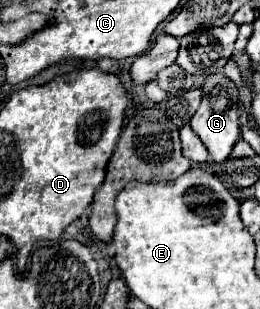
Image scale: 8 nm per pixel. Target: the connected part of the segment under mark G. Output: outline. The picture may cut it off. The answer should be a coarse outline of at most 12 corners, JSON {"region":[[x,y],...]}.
{"region":[[220,71],[202,83],[190,125],[214,163],[240,139],[236,85]]}

